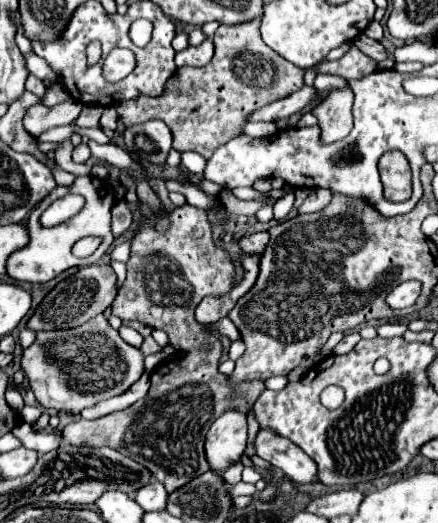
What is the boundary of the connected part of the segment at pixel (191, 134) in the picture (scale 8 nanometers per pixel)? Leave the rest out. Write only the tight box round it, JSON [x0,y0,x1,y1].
[118,20,304,160]

